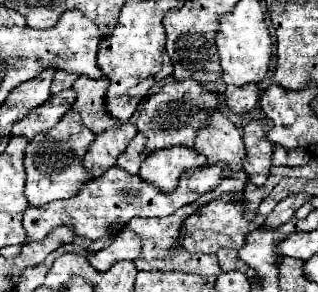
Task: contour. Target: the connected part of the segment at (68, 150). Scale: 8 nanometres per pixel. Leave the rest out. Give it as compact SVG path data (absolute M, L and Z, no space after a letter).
M68 110L52 130L34 136L28 142L24 156L26 168L24 196L30 206L44 206L54 200L72 198L74 194L78 194L78 190L82 190L84 182L90 182L90 178L94 178L82 166L82 158L94 138L96 134L92 130L86 130L86 126L82 126L80 116L74 110Z

